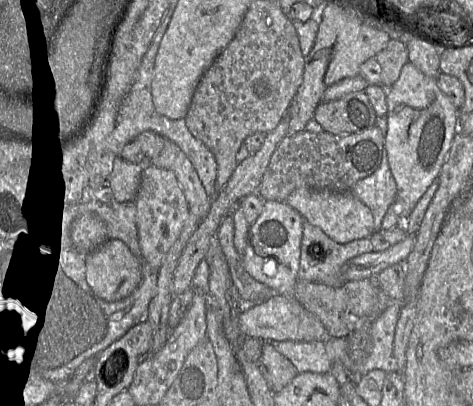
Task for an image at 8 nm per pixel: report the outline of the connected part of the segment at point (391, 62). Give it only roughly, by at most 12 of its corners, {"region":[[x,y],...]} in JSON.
{"region":[[390,40],[375,59],[390,88],[408,62],[407,46]]}

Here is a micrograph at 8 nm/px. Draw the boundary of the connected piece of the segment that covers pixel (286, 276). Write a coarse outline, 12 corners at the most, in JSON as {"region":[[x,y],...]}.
{"region":[[265,200],[250,224],[247,272],[295,297],[303,217]]}

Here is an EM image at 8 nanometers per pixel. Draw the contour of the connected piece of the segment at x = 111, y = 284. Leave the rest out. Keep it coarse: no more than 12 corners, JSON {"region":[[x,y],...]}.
{"region":[[120,239],[86,257],[86,280],[106,301],[130,295],[144,264]]}

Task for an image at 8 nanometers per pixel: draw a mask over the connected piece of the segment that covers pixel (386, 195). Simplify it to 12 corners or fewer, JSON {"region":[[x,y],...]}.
{"region":[[385,150],[350,191],[371,210],[374,232],[397,196]]}

